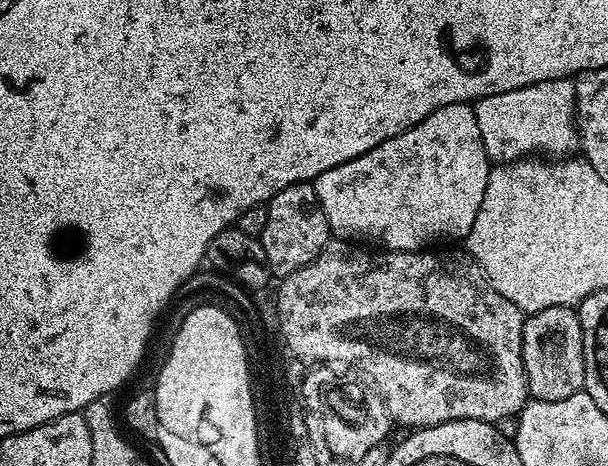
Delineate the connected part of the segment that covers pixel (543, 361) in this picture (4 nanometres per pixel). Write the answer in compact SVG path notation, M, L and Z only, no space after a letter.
M551 307L533 311L522 329L522 361L528 379L528 394L535 401L562 401L584 385L584 338L580 336L580 316L570 307Z

